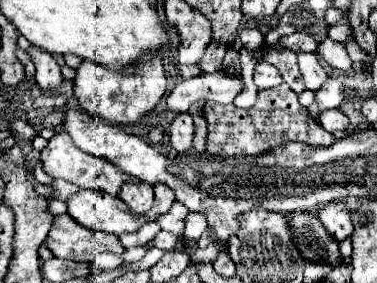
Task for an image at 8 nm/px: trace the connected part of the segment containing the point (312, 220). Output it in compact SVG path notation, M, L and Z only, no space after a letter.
M293 212L293 226L297 228L297 248L307 262L325 262L331 266L343 262L339 254L339 244L333 242L333 238L325 236L325 228L315 214Z

